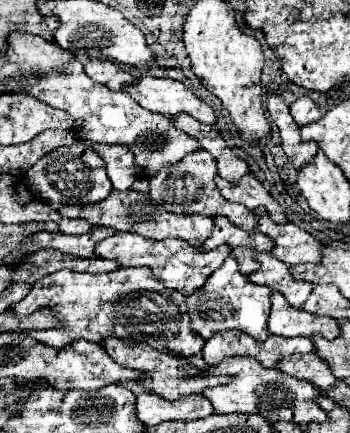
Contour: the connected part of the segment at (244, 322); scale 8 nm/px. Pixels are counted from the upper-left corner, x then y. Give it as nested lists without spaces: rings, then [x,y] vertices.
[[[227,256],[223,266],[215,270],[211,278],[195,294],[187,296],[187,314],[191,318],[191,332],[201,338],[211,338],[215,332],[239,330],[253,336],[257,342],[267,340],[267,314],[269,314],[269,294],[267,286],[255,286],[247,282],[247,276],[239,274],[235,258]]]

